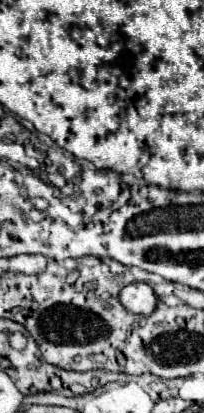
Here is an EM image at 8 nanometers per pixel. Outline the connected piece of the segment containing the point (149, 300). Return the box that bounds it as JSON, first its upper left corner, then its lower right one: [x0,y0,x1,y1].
[119,283,157,315]

